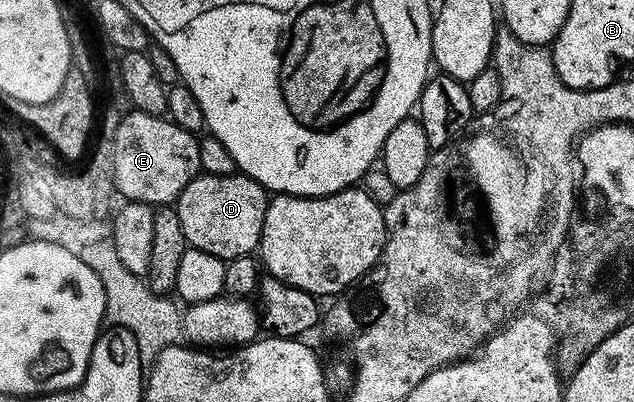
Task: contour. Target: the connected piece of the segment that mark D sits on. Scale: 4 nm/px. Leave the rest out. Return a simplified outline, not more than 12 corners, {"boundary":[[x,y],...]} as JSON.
{"boundary":[[200,173],[174,204],[190,246],[230,261],[258,248],[267,188]]}

